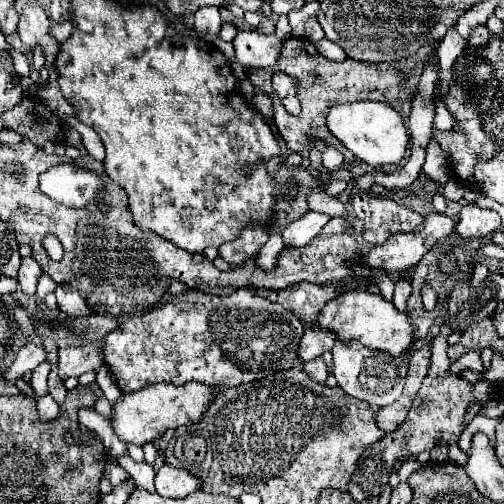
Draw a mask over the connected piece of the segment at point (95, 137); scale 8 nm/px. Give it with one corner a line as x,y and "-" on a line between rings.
67,118
67,122
69,122
69,126
73,126
73,128
83,136
83,144
85,144
87,152
89,152
95,160
103,162
103,160
105,160
105,146
103,146
99,134
97,134
91,126
85,126
83,122
79,122
79,120
75,120
75,118

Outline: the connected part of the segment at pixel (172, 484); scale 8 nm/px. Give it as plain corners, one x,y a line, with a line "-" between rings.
163,464
155,476
155,488
165,498
185,498
191,492
197,492
201,482
185,468
173,468

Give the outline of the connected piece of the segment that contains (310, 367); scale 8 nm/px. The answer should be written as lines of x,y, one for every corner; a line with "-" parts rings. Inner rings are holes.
315,358
311,362
305,362
303,370
307,372
307,376
311,380
317,380
317,382
325,382
327,380
327,366
325,366
323,358

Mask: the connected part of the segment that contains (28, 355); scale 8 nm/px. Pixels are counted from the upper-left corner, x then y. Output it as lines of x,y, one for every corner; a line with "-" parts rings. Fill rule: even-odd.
27,342
25,346
21,346
21,350
17,352
15,360
3,370
3,378
9,384
17,384
17,380
31,372
37,364
41,364
45,360
45,350
41,346
35,346
35,342

